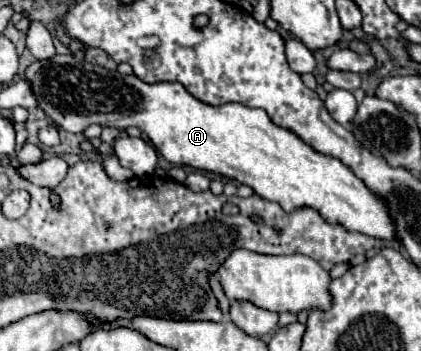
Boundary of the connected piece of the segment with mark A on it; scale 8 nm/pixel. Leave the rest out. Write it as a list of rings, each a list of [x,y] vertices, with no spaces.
[[[55,55],[49,61],[35,61],[27,67],[27,79],[31,81],[39,107],[65,131],[81,133],[91,123],[119,129],[135,125],[173,165],[189,165],[249,185],[257,195],[261,195],[267,201],[279,203],[285,211],[311,207],[319,211],[323,219],[327,219],[327,223],[341,225],[347,231],[357,231],[383,241],[397,239],[395,223],[391,223],[387,203],[383,203],[383,199],[379,199],[379,195],[375,195],[351,171],[351,167],[347,167],[333,155],[323,155],[315,151],[311,145],[303,143],[303,139],[299,139],[293,131],[287,131],[285,127],[271,123],[269,115],[263,109],[243,107],[241,103],[211,107],[187,93],[187,89],[181,83],[145,83],[135,75],[121,75],[119,71],[107,71],[101,65],[77,61],[73,55]]]

